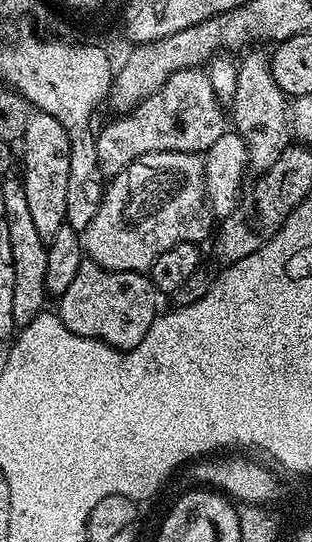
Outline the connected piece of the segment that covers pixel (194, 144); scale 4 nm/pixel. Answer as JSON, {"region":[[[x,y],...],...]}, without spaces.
{"region":[[[203,68],[173,72],[161,89],[152,92],[148,98],[142,98],[132,110],[120,113],[117,117],[119,118],[109,123],[100,134],[94,135],[95,165],[107,180],[117,177],[121,171],[129,168],[133,160],[141,156],[149,156],[153,152],[185,152],[202,155],[215,141],[221,140],[221,136],[225,133],[224,107],[213,88],[210,73]]]}

